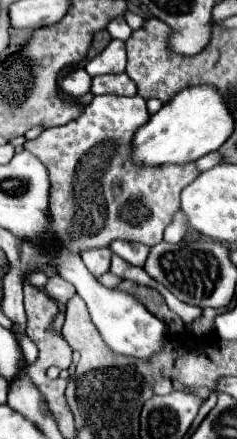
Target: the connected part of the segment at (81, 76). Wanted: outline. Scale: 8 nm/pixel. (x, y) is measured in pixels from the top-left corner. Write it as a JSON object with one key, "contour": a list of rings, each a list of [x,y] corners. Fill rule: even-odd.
{"contour":[[[77,68],[71,74],[67,74],[61,82],[61,90],[71,98],[81,98],[91,88],[91,76],[85,72],[85,68]]]}

